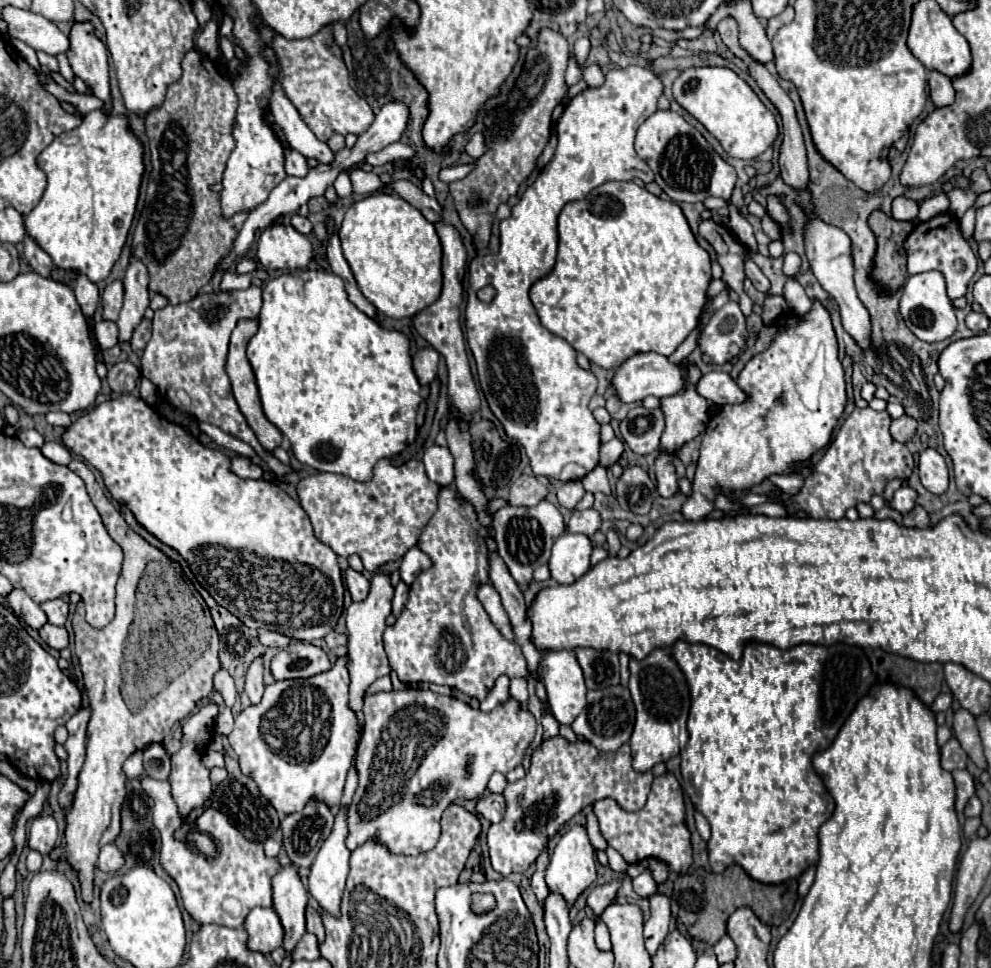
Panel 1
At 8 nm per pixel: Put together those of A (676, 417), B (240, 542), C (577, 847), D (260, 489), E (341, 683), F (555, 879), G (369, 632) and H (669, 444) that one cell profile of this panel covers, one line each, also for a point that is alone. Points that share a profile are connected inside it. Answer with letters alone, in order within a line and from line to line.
A H
B D
C F
E
G

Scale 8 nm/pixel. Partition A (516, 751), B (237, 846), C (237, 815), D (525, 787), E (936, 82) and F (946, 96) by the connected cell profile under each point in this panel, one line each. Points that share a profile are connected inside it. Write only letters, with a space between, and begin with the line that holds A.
A
B
C
D
E F

